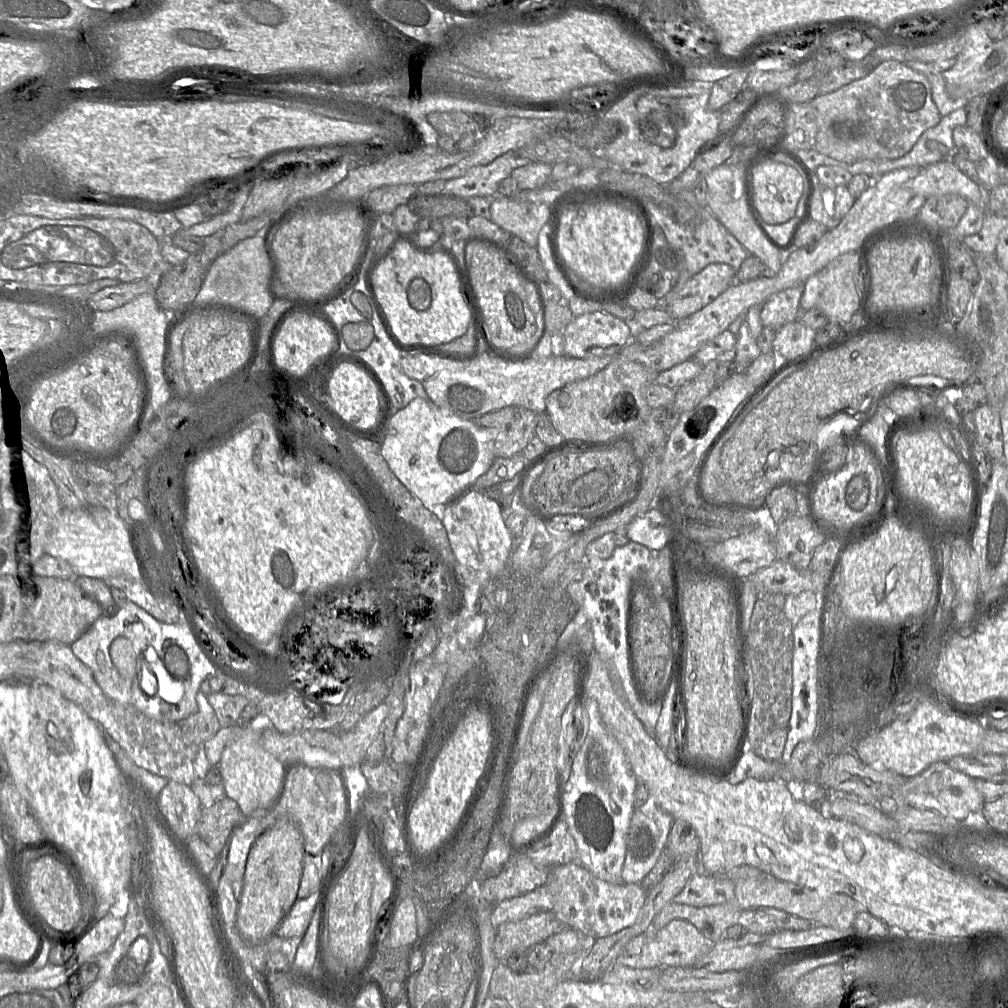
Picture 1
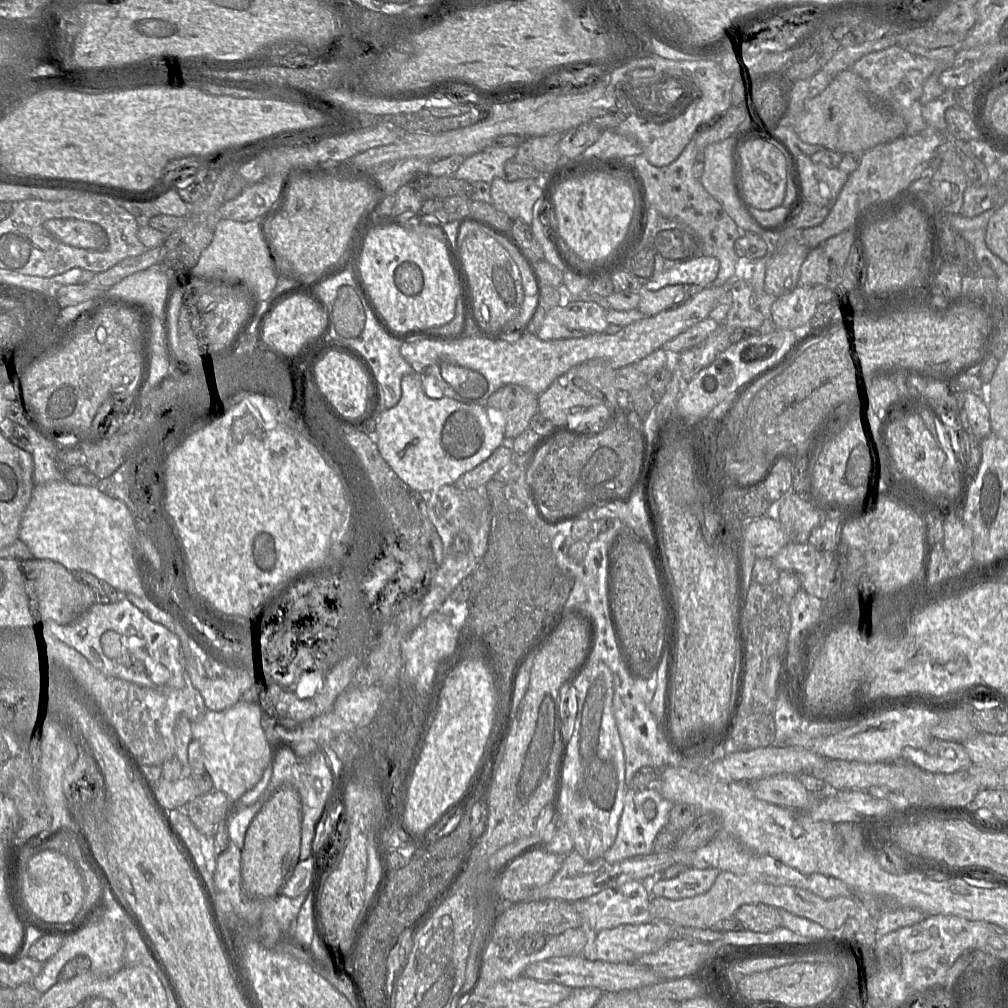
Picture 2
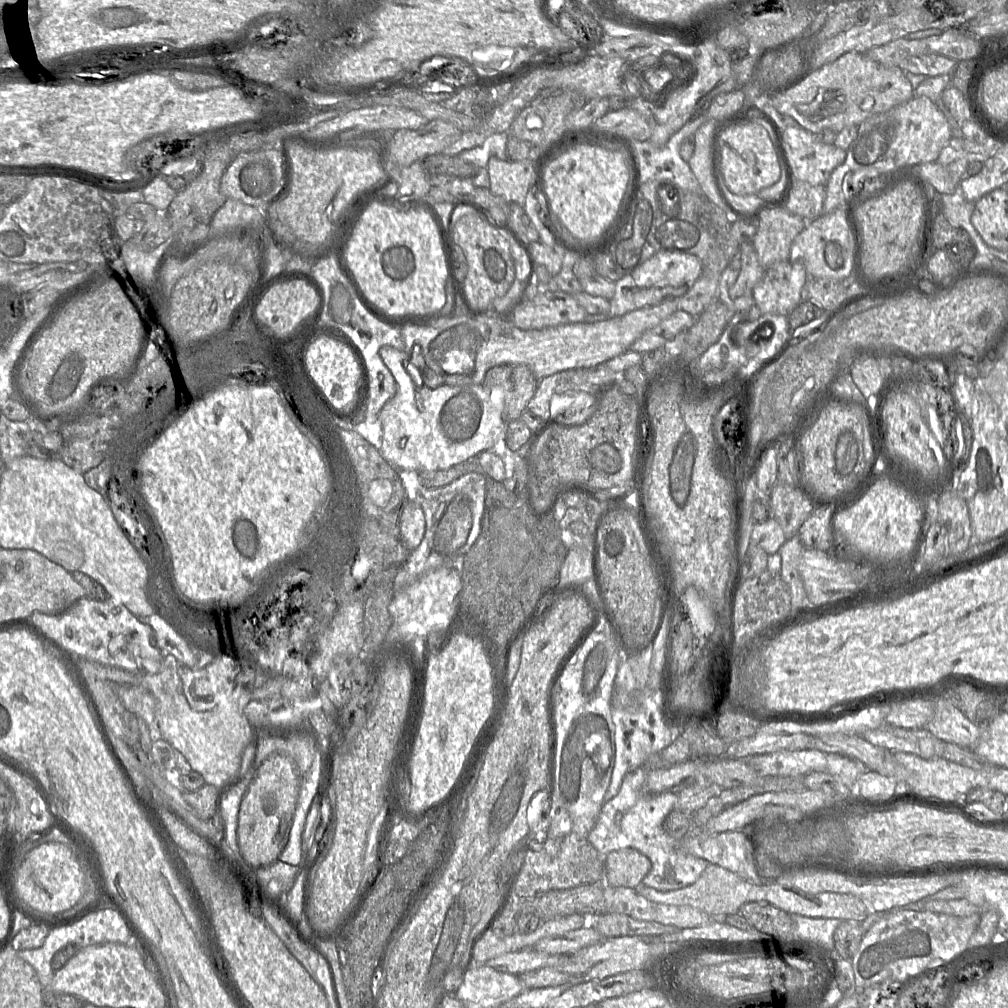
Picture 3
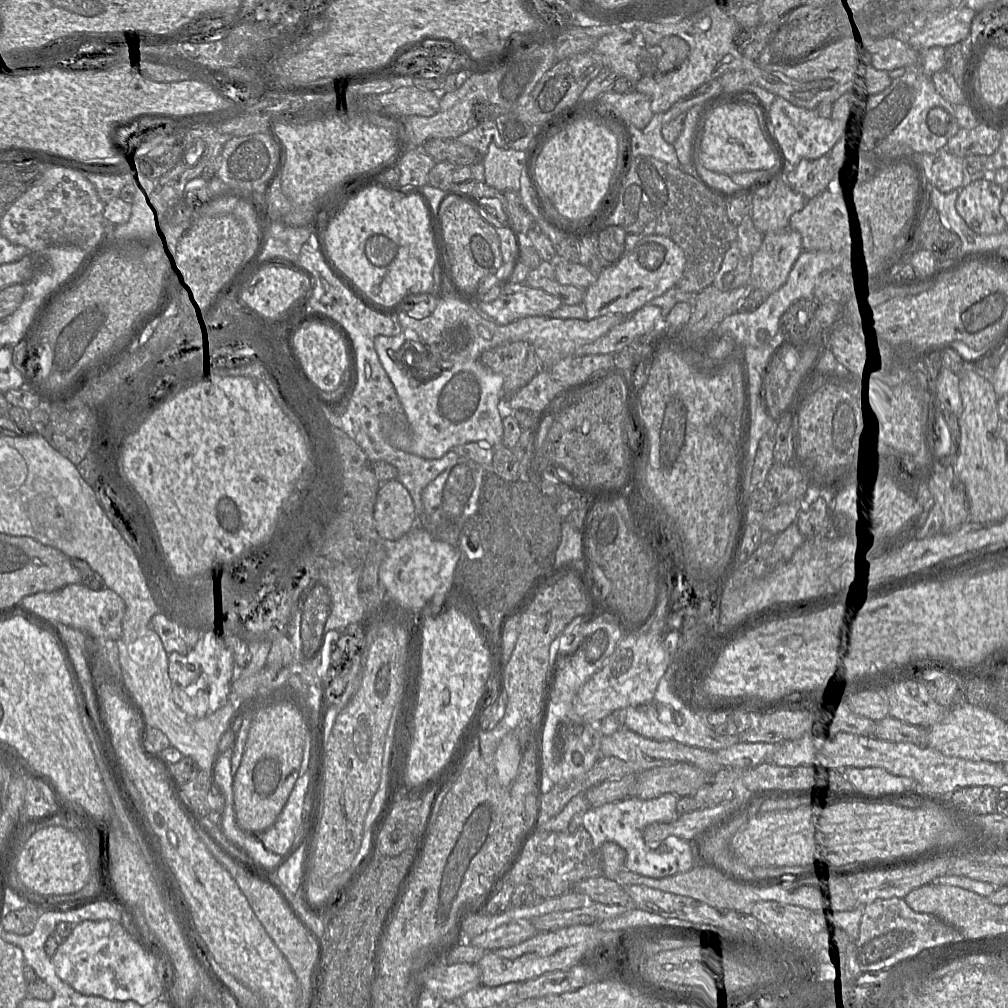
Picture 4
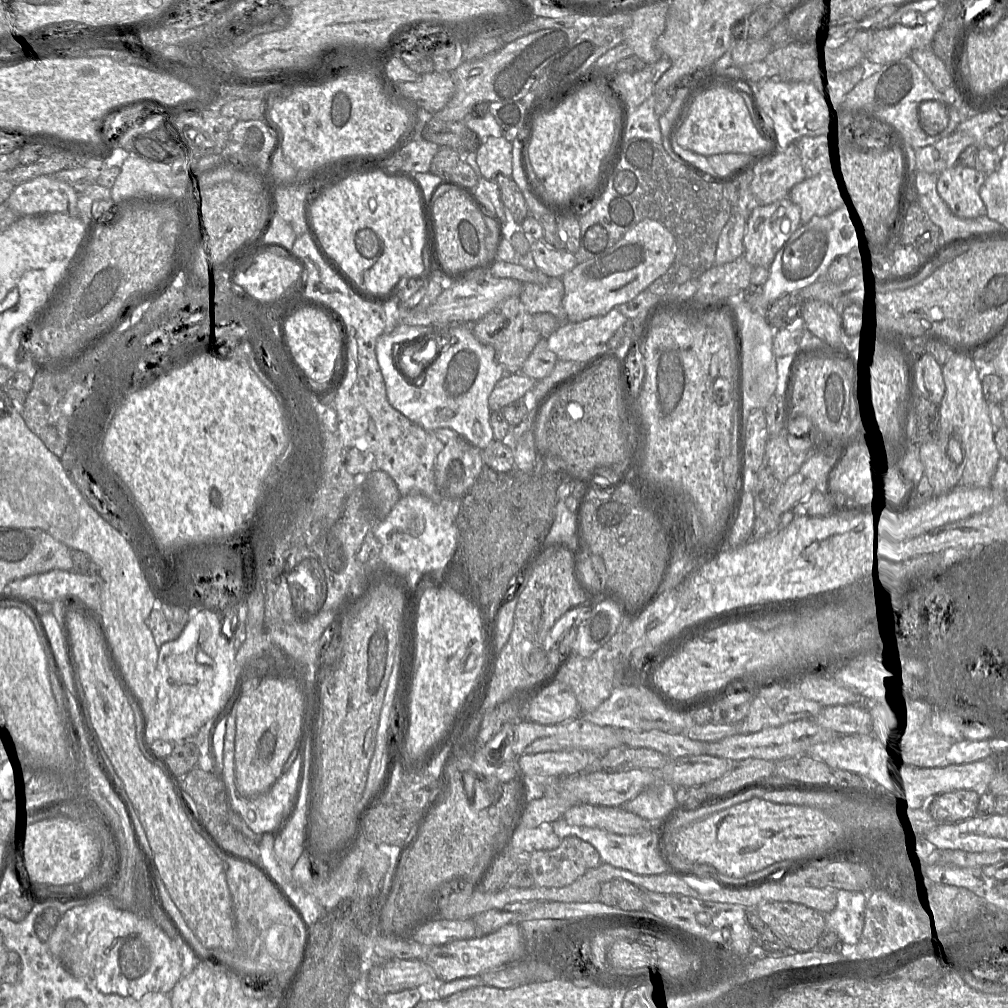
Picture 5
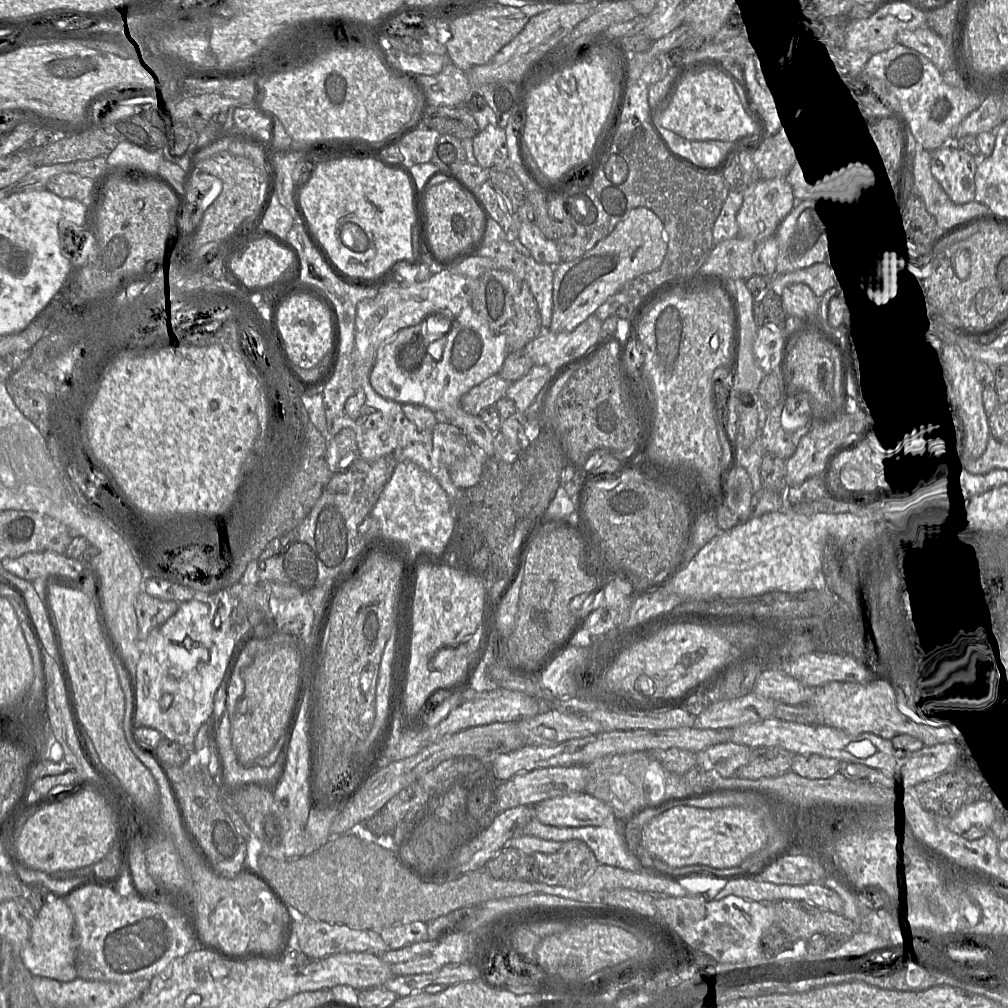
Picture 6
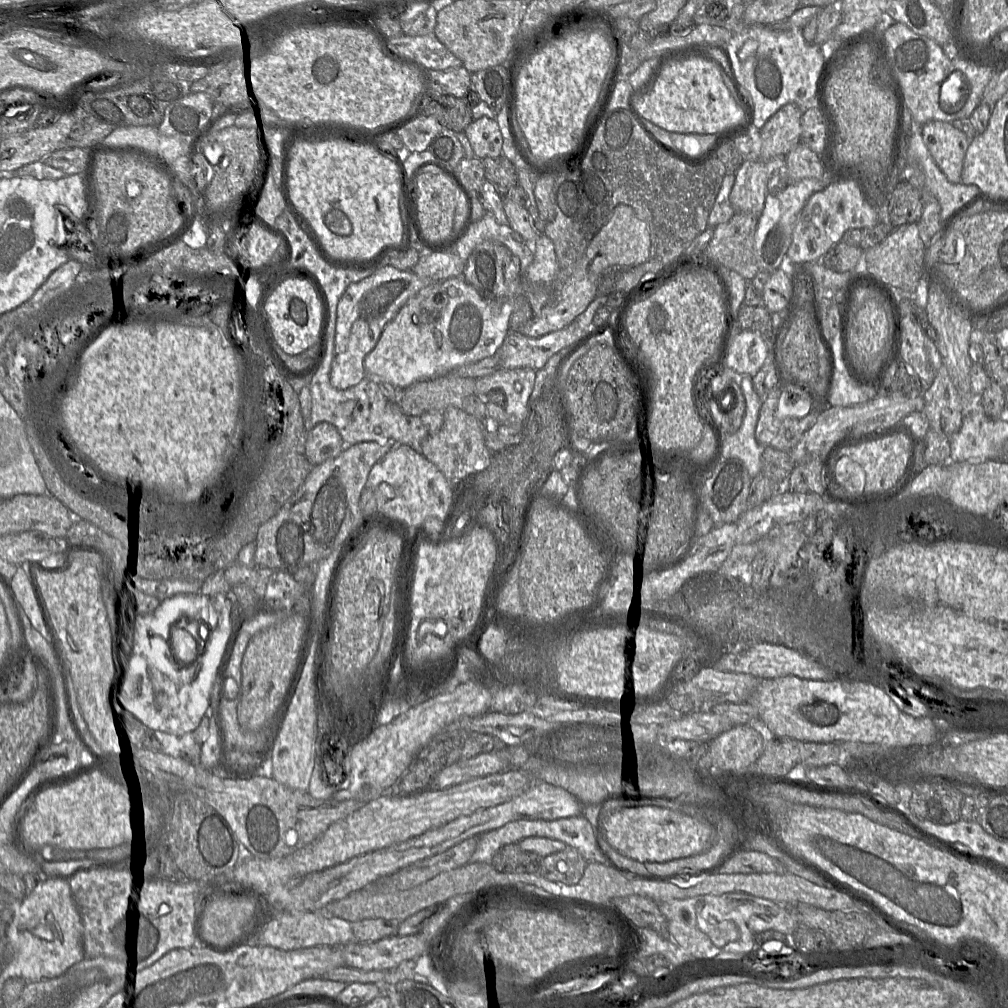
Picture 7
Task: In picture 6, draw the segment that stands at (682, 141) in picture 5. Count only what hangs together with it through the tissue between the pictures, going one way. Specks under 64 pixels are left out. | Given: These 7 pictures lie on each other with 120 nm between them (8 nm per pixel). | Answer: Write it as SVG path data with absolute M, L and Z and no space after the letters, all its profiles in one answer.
M711 69L688 73L681 79L670 103L658 114L658 126L666 129L663 132L665 138L662 138L665 141L668 131L671 131L688 141L732 142L728 150L736 150L737 147L755 139L755 125L739 101L733 83L724 74Z

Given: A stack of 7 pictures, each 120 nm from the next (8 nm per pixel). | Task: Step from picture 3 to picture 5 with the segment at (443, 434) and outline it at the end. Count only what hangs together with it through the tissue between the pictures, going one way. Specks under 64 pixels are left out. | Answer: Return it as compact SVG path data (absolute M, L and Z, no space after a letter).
M471 325L424 326L424 327L433 327L433 332L431 333L430 338L423 338L423 340L417 340L406 344L424 344L425 347L435 346L438 347L439 349L439 355L434 361L432 361L425 367L424 372L419 377L410 378L408 376L404 376L402 374L402 371L399 370L398 355L401 352L401 350L404 349L406 335L398 335L397 328L395 328L391 333L383 333L377 339L376 357L385 382L388 401L394 409L402 413L409 420L421 426L425 430L435 431L439 428L450 428L456 433L458 433L458 435L464 438L468 443L472 444L476 448L483 450L494 440L493 431L489 421L491 409L489 408L488 405L488 398L495 384L506 374L505 369L498 362L494 349L490 346L480 343L476 339L476 337L472 333Z

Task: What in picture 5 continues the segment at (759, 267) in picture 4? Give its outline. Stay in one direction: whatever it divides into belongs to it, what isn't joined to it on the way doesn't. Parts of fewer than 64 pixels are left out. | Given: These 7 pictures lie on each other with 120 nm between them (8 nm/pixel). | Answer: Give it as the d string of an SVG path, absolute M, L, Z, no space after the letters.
M789 197L771 204L758 204L746 220L744 257L752 267L769 268L778 251L801 225L799 208Z

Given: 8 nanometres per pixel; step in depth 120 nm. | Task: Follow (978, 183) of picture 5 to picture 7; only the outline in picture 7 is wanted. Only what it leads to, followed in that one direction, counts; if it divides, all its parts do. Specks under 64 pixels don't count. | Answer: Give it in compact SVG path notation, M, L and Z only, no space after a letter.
M932 121L921 126L924 143L947 179L960 184L963 162L970 144L964 133L949 122Z

